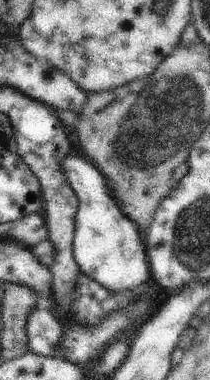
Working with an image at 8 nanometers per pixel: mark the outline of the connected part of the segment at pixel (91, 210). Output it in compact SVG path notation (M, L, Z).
M72 154L66 156L62 167L79 199L72 244L73 258L79 271L116 293L152 282L147 245L139 227L123 214L106 177L97 166Z

